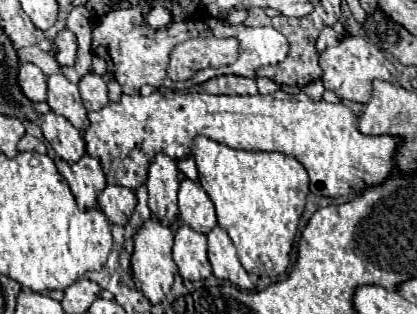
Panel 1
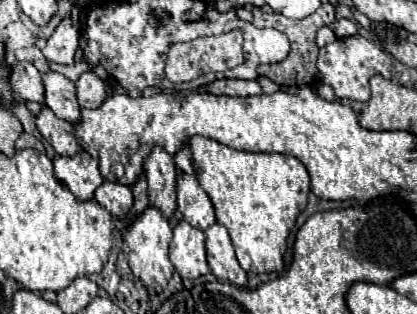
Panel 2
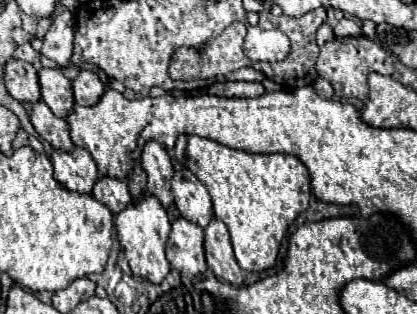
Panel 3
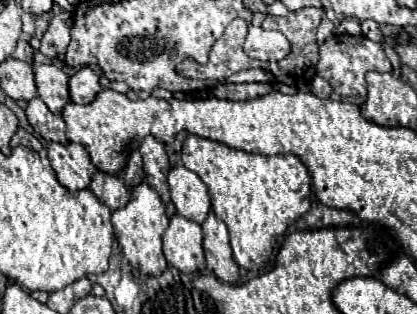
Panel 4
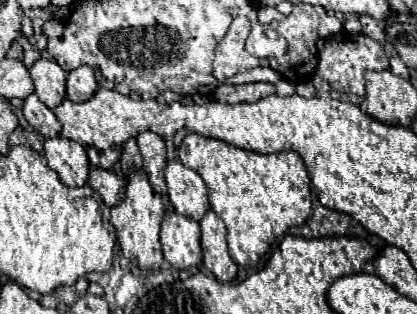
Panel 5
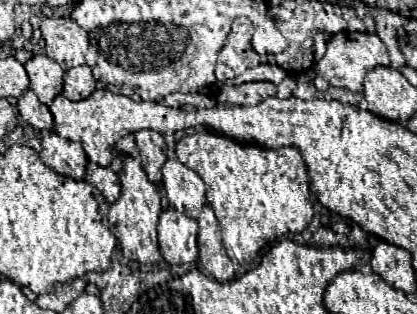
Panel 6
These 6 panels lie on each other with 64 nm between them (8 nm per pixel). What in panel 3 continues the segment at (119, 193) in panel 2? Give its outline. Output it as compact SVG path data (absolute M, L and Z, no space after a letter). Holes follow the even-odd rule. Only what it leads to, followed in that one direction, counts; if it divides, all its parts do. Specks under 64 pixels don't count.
M108 176L98 178L98 182L94 184L94 190L92 190L92 196L98 202L102 202L104 206L108 206L112 210L112 214L124 210L132 202L126 182L118 180L118 178L108 178Z

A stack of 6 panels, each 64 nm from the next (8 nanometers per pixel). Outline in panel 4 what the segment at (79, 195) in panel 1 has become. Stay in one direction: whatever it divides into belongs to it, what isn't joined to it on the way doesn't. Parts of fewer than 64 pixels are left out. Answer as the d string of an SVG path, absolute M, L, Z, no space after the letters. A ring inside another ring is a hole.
M48 144L48 160L58 176L58 182L68 190L88 188L96 166L90 162L88 150L82 144Z

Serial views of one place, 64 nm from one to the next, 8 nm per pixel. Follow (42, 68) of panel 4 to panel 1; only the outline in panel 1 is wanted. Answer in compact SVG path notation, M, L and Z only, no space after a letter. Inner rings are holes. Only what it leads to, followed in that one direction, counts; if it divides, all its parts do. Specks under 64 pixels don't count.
M62 74L48 76L48 100L46 102L54 114L60 114L66 120L70 120L74 128L78 130L88 128L86 108L82 106L78 86L66 80Z

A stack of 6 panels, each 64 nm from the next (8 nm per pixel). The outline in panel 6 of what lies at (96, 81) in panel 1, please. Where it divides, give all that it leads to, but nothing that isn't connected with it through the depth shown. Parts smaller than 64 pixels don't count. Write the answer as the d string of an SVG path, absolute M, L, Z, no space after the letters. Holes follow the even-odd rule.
M88 66L70 68L64 76L64 96L68 100L84 100L96 90L96 82Z

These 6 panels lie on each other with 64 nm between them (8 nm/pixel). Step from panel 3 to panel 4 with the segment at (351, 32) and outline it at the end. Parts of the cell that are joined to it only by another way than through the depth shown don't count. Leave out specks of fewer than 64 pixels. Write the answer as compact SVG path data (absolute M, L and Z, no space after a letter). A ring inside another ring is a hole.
M344 18L340 24L338 24L338 32L340 34L354 34L358 36L360 34L360 20L358 18Z

